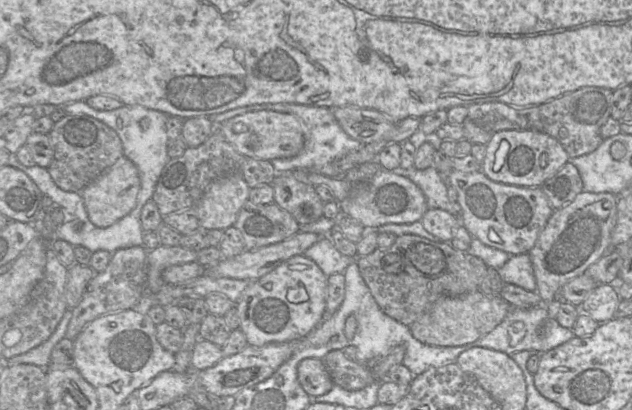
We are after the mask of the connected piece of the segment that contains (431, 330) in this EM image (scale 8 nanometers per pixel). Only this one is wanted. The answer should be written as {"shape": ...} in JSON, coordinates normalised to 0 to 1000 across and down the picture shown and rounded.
{"shape":[[[759,707],[728,722],[699,724],[647,793],[657,827],[682,844],[731,844],[747,837],[790,793],[810,746],[793,724],[772,722]]]}

